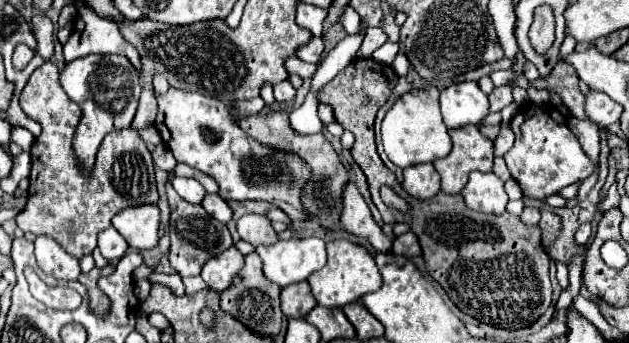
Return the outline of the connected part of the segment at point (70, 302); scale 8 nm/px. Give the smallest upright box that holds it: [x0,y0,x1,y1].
[31,275,81,309]

